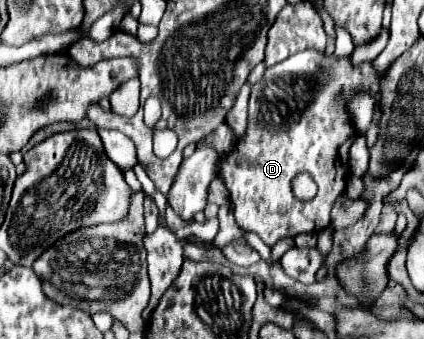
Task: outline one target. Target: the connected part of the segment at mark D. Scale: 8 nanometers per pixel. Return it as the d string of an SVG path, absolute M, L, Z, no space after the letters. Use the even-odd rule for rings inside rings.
M301 51L297 55L291 55L289 59L269 67L263 79L253 85L249 99L247 135L243 137L243 141L237 141L233 151L219 161L219 177L223 179L229 191L237 223L247 231L255 231L265 245L273 247L277 239L295 237L297 233L319 233L329 225L333 201L345 189L343 175L347 175L347 165L343 163L343 157L347 159L345 153L349 151L357 135L351 123L351 115L347 115L347 109L335 107L333 101L337 93L345 93L349 101L351 95L361 89L371 91L377 99L379 77L375 75L371 63L353 67L349 59L335 61L327 59L323 53L317 51ZM303 171L307 171L319 187L317 195L309 201L297 199L293 195L293 179Z

